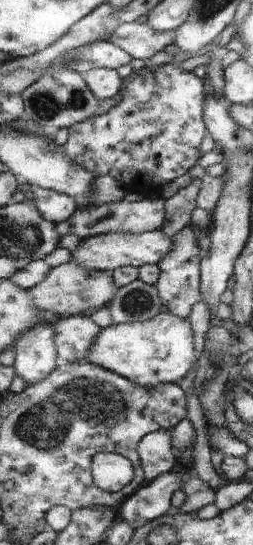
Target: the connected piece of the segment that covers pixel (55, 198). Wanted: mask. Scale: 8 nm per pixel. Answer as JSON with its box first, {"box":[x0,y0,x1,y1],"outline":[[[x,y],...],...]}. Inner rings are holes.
{"box":[31,186,79,224],"outline":[[[35,186],[31,187],[31,192],[40,213],[49,222],[59,224],[68,221],[79,208],[77,200],[67,193]]]}

